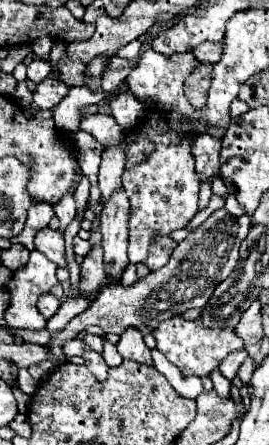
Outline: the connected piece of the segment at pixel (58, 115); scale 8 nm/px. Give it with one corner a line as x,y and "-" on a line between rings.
71,88
69,94
61,100
59,106
53,108
53,120
55,126
63,132
75,134
79,130
79,108
87,106
87,104
99,104
105,98
113,98
117,96
119,90
115,92
105,92
105,90
89,90
85,88

